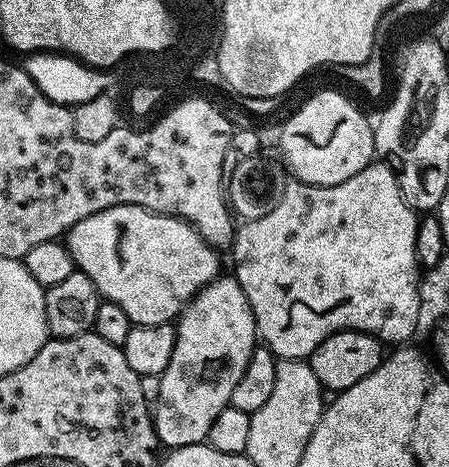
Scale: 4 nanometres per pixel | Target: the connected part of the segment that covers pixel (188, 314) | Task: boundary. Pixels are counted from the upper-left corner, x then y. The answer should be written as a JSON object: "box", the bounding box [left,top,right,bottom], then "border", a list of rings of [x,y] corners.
{"box":[152,277,256,449],"border":[[[219,277],[199,291],[176,320],[172,361],[157,380],[158,404],[152,407],[154,432],[163,448],[173,449],[206,442],[212,421],[230,406],[232,389],[244,377],[256,346],[254,314],[237,279]]]}

